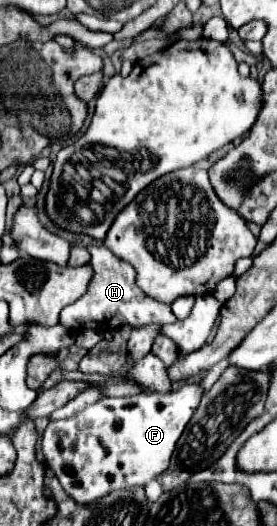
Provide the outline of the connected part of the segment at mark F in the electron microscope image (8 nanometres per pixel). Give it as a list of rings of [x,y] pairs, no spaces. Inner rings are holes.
[[[183,384],[169,394],[105,398],[69,420],[55,420],[41,438],[45,464],[53,468],[65,492],[81,504],[89,504],[111,490],[145,486],[169,466],[175,444],[203,394],[201,384]]]

